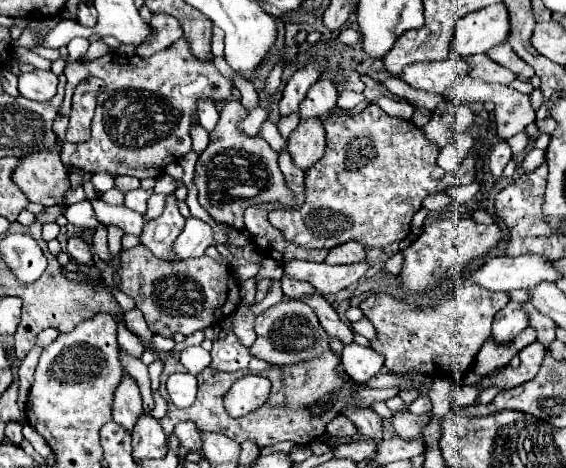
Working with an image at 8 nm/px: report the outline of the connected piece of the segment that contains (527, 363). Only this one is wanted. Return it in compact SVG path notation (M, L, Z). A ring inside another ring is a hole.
M533 342L529 346L525 346L523 350L519 350L519 358L521 358L521 366L517 369L508 371L508 376L486 377L479 384L479 389L484 390L487 386L496 385L503 389L513 388L519 384L525 384L529 380L533 380L543 364L545 358L545 346L541 342Z

